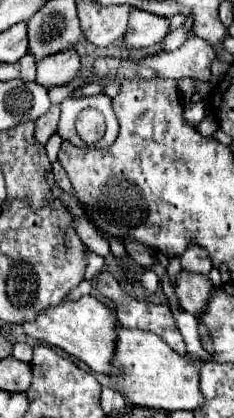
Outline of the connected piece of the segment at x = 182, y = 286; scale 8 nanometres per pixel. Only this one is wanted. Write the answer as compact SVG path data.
M183 270L175 278L175 294L179 298L179 304L183 310L191 312L193 316L199 316L213 292L213 284L203 274L185 274Z

